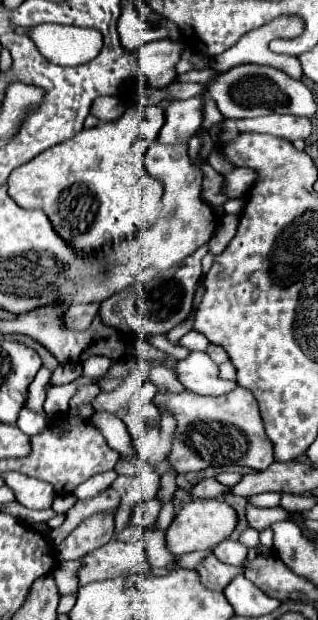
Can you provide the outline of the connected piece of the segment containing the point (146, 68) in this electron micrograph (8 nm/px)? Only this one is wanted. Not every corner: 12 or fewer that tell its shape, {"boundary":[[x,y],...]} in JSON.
{"boundary":[[164,38],[138,50],[138,64],[149,86],[175,80],[184,49]]}

